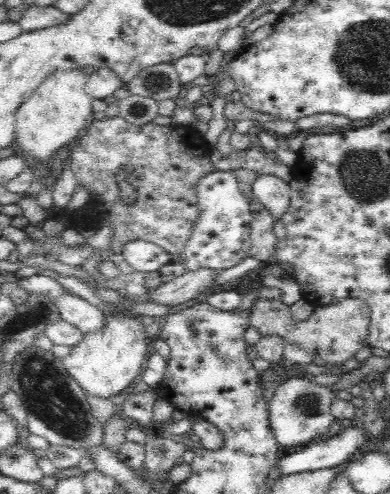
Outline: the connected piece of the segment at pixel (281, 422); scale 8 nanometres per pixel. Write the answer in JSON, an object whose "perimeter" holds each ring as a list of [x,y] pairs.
{"perimeter":[[[296,373],[294,377],[284,381],[267,402],[270,433],[278,447],[290,449],[309,444],[326,433],[330,422],[334,420],[332,415],[334,398],[335,393],[331,386],[319,384],[310,374]]]}

